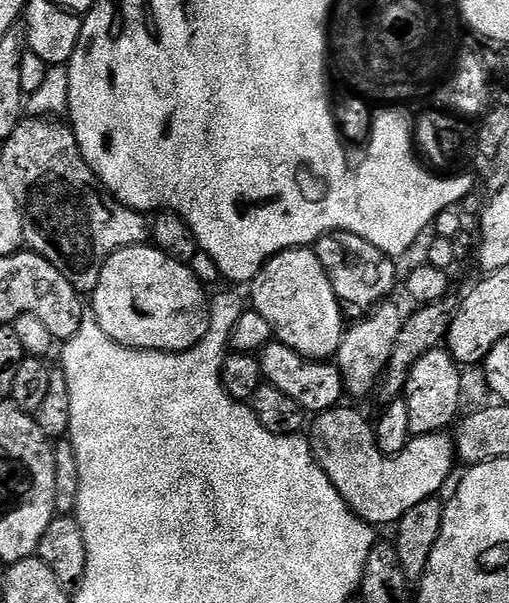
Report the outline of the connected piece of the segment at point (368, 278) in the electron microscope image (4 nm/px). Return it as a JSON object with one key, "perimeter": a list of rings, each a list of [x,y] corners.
{"perimeter":[[[328,233],[319,238],[314,246],[317,259],[321,263],[321,267],[333,291],[335,298],[338,299],[348,310],[351,309],[367,309],[363,311],[371,311],[378,301],[383,301],[395,289],[395,265],[396,262],[392,258],[384,255],[377,247],[373,247],[365,239],[361,239],[352,233]]]}

